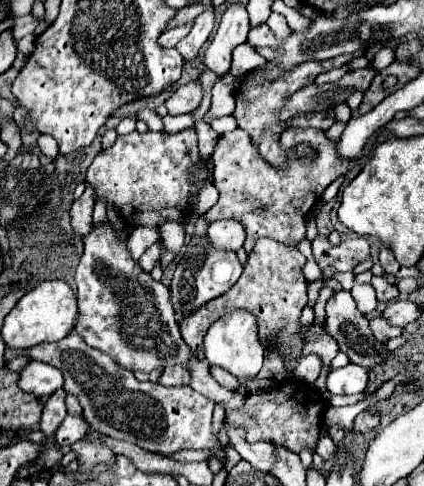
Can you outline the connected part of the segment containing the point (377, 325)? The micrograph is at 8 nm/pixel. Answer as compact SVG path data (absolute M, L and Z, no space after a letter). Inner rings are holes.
M377 316L377 318L371 320L371 332L373 332L375 340L379 340L379 342L387 342L387 340L399 336L399 334L403 332L403 328L399 328L399 326L391 326L383 316Z

